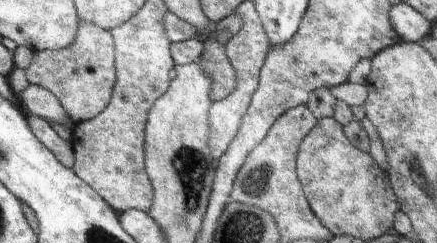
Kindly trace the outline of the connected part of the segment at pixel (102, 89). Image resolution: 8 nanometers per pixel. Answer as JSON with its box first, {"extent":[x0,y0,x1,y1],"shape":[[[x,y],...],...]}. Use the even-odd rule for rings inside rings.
{"extent":[24,22,116,123],"shape":[[[80,22],[74,42],[65,49],[34,52],[30,66],[24,69],[30,84],[50,91],[75,123],[93,119],[110,102],[116,82],[114,39],[109,30],[89,22]]]}

